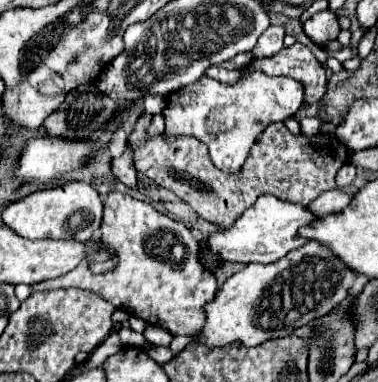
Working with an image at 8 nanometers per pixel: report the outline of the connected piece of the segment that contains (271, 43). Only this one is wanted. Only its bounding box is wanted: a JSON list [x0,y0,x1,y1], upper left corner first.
[252,25,284,57]

